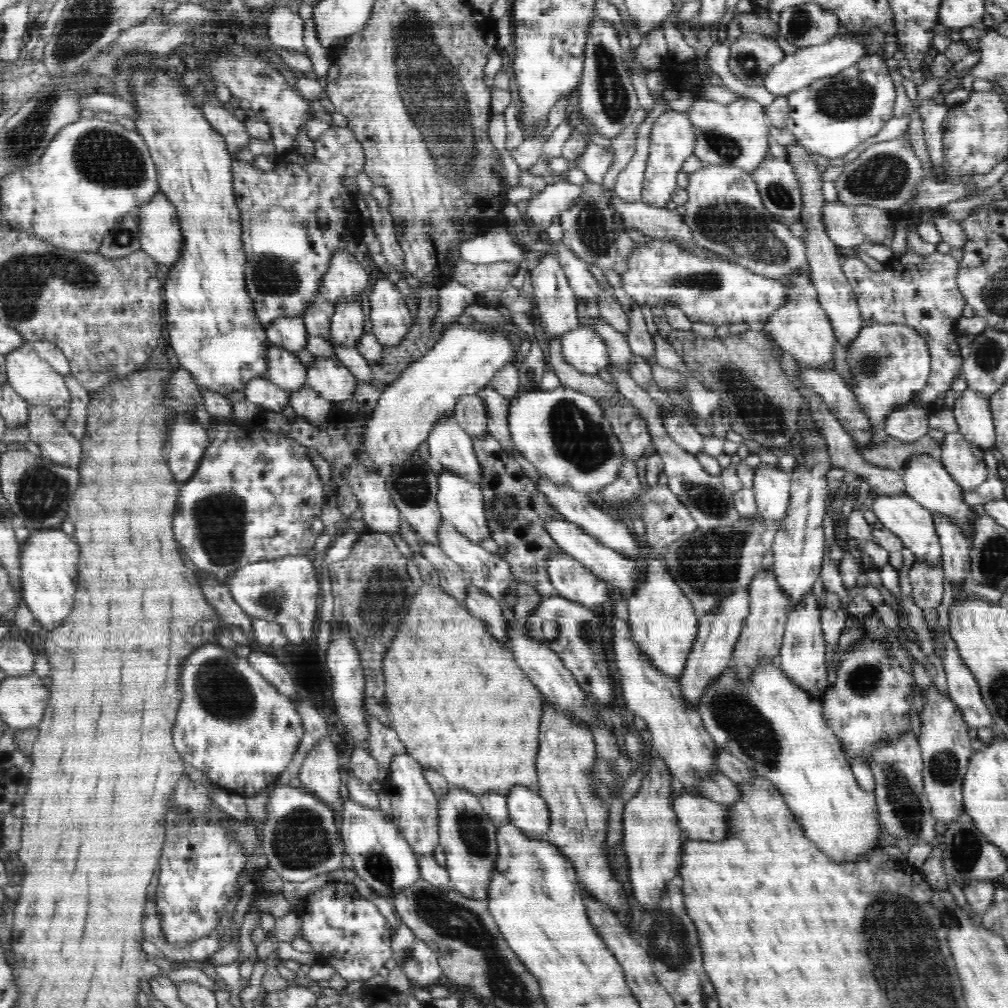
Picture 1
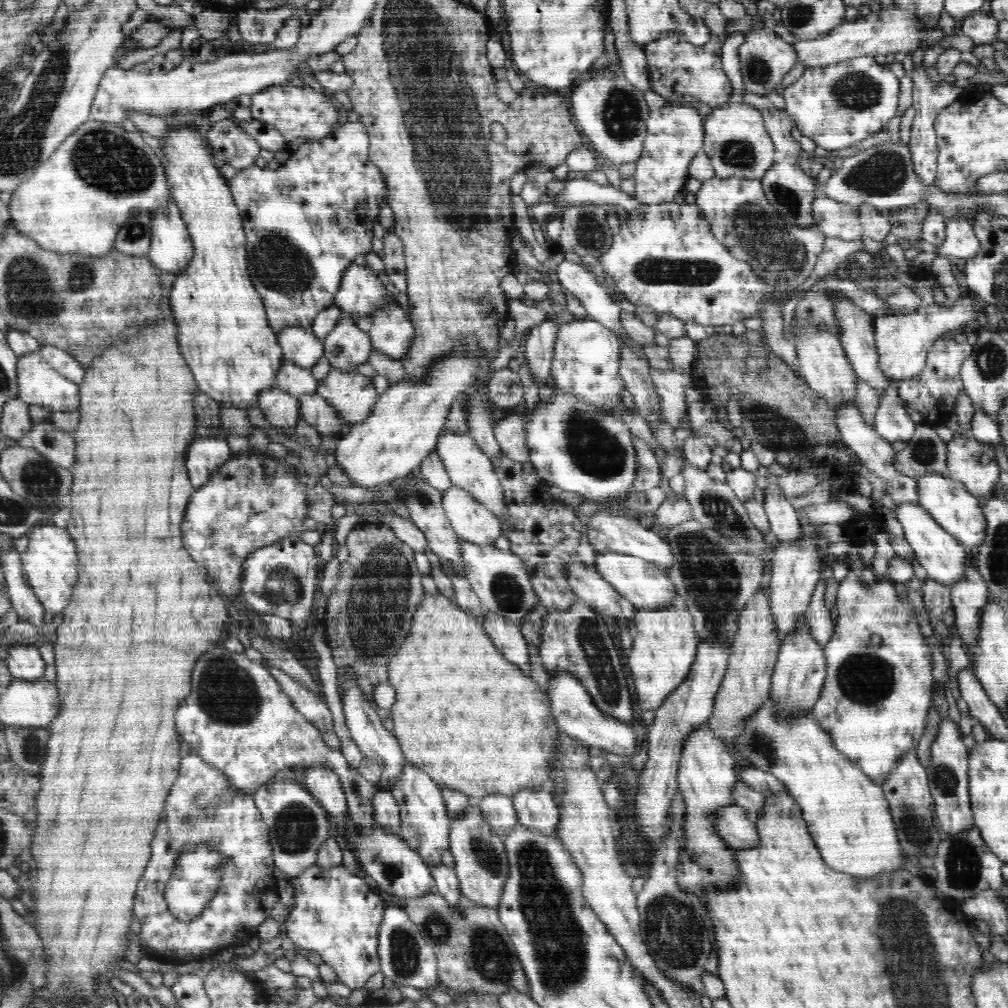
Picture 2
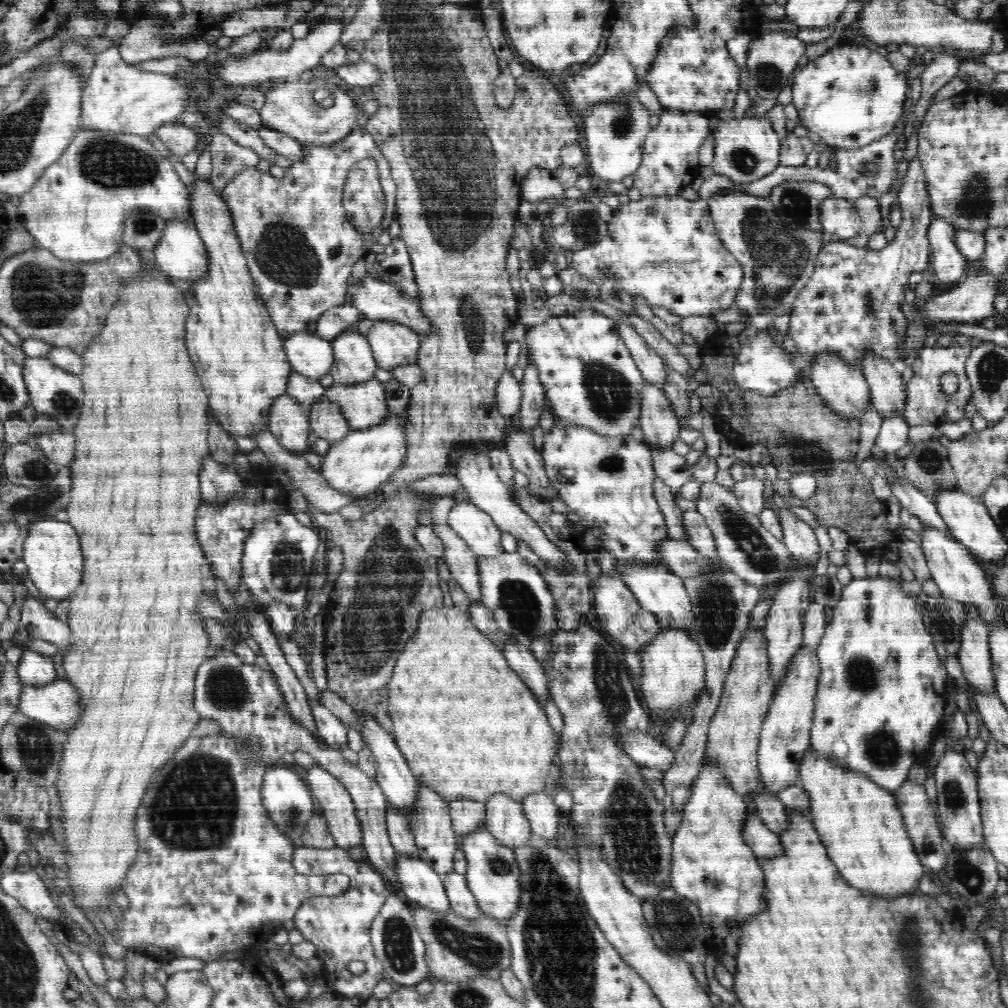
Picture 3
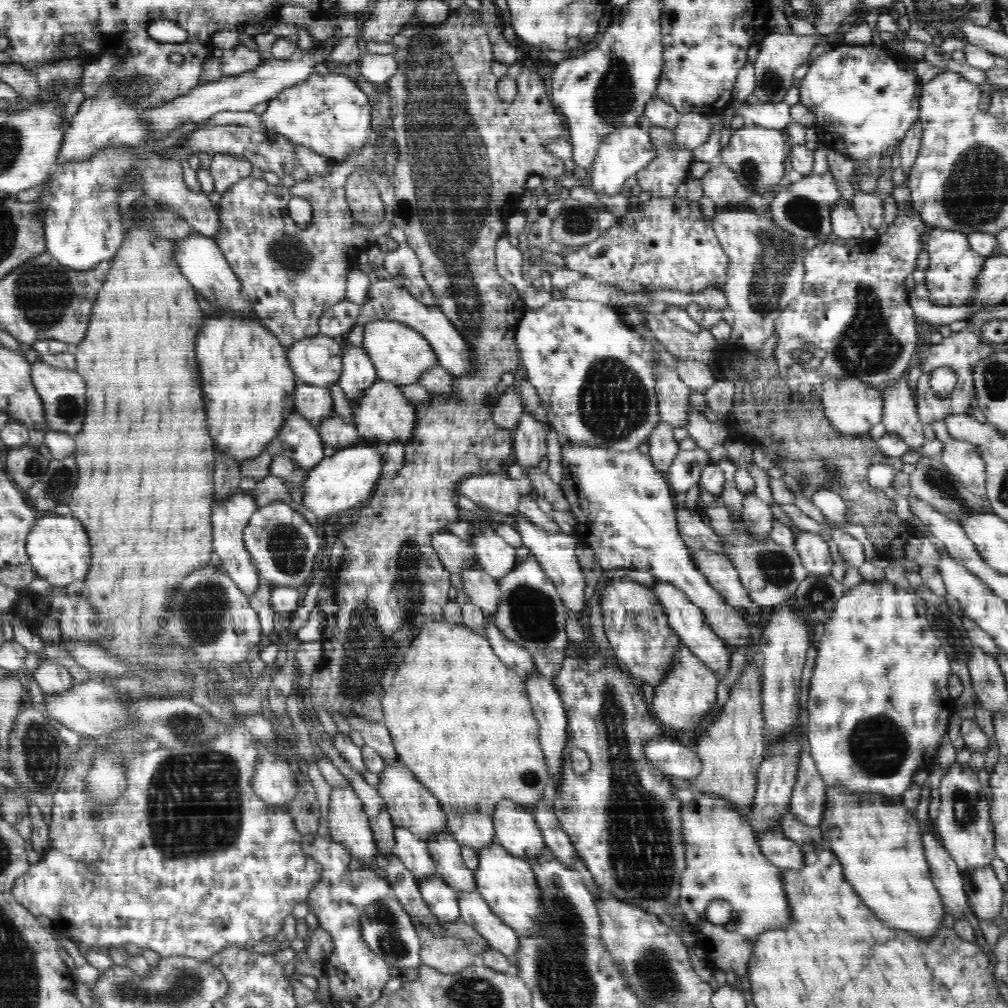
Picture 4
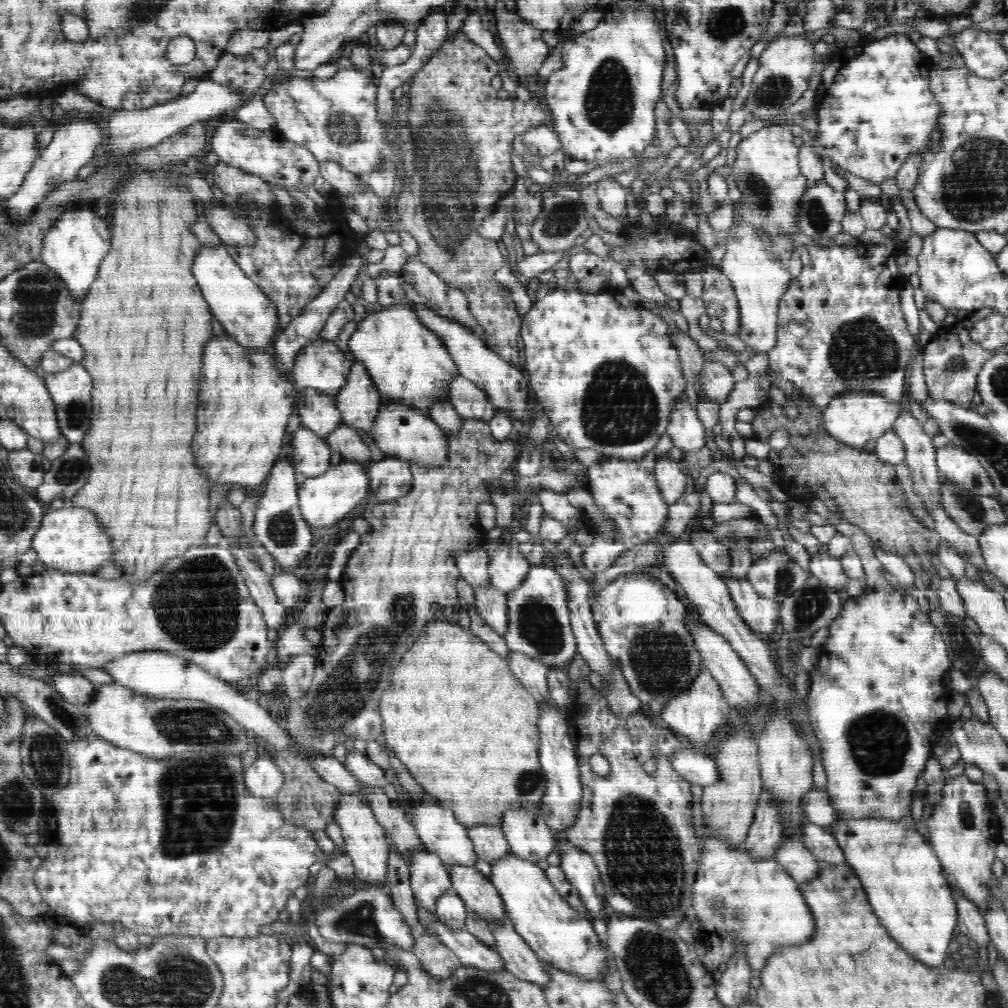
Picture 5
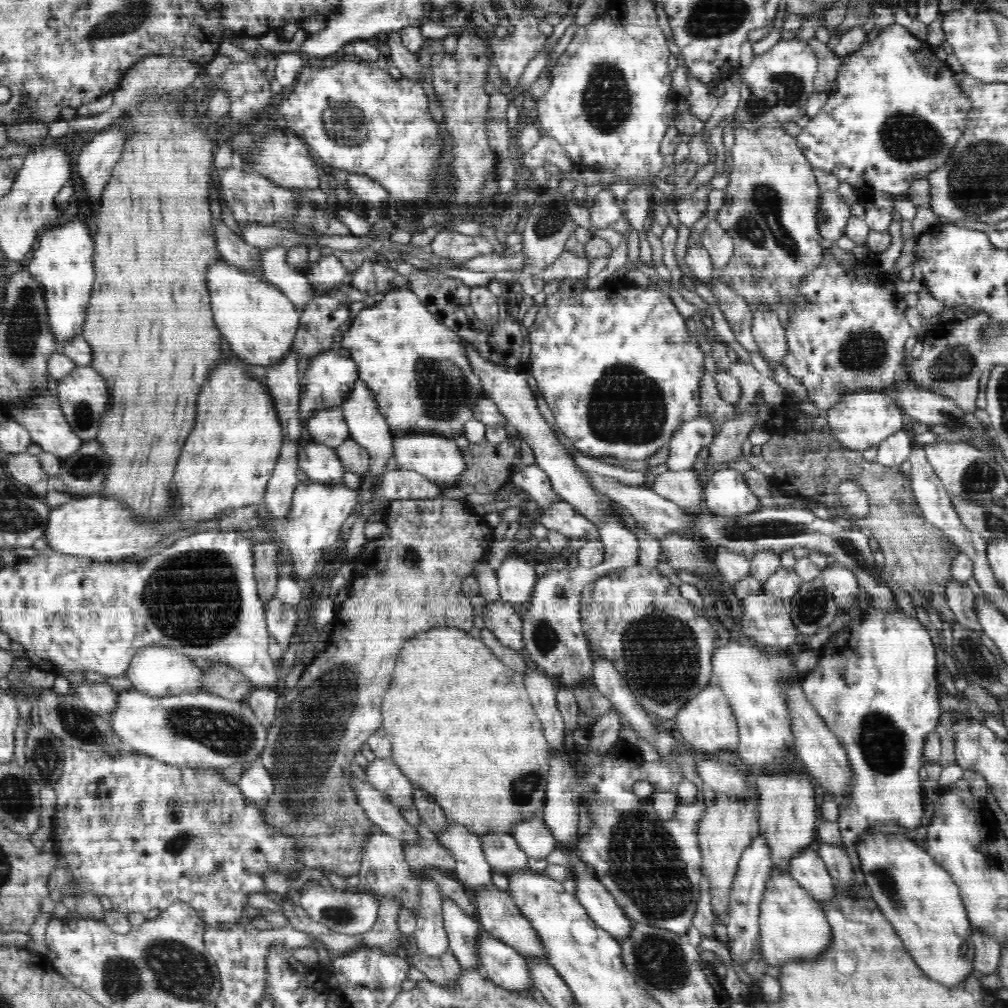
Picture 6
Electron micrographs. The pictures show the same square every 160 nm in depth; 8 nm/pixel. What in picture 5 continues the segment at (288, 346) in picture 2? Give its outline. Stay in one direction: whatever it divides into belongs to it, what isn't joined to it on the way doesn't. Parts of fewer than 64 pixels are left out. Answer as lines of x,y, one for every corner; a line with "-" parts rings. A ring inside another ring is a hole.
316,340
300,350
291,370
294,382
301,389
312,387
322,393
335,396
344,386
353,361
344,357
344,352
335,344
335,341

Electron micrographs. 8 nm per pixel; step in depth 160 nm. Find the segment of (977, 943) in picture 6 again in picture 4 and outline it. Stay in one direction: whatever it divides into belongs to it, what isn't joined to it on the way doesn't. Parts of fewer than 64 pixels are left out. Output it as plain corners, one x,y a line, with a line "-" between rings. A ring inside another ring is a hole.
923,785
919,796
918,805
914,809
915,817
917,818
921,833
922,833
922,846
924,851
925,860
929,868
929,874
933,880
933,885
937,888
938,894
940,894
944,906
951,912
954,919
959,920
966,917
966,914
972,914
973,910
968,904
968,897
963,887
963,878
961,872
958,870
957,864
952,859
952,855
942,845
942,841
930,831
930,824
927,824
925,820
928,820
928,805
930,804
930,791
928,786

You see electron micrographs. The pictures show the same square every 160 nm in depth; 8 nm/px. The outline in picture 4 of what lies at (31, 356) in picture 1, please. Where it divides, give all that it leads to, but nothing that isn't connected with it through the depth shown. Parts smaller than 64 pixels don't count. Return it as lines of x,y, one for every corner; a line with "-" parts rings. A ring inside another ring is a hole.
37,360
31,364
31,379
38,394
42,397
45,417
52,431
60,431
70,436
80,432
84,422
86,406
85,380
75,370
62,370

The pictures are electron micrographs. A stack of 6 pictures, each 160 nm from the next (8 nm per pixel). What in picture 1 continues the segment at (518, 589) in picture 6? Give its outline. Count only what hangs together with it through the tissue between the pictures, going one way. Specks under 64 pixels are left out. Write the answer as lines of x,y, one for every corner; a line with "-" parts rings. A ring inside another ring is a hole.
443,469
436,501
443,520
473,543
490,537
484,496
478,484

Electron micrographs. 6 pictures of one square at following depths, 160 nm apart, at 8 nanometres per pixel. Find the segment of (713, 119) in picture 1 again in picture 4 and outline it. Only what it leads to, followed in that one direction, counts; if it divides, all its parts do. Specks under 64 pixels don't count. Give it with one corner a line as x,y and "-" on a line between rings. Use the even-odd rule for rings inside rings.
746,125
732,132
727,146
721,148
717,162
731,168
738,182
752,189
752,194
766,194
784,177
784,160
791,151
788,134
756,125

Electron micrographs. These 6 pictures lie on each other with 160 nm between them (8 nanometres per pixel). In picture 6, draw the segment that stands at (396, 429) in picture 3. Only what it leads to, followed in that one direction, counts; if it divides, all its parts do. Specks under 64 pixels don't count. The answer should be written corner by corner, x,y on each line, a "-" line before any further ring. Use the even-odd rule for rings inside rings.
314,480
300,483
295,488
290,515
272,525
275,535
289,548
293,564
288,571
297,580
308,581
315,573
326,546
340,544
342,524
357,509
358,492
342,483
322,484

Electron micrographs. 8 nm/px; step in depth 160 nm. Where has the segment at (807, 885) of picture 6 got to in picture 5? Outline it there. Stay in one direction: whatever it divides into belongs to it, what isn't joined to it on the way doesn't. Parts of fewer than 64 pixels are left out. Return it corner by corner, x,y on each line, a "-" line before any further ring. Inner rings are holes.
800,837
784,838
773,859
798,883
807,883
819,875
821,862
801,842

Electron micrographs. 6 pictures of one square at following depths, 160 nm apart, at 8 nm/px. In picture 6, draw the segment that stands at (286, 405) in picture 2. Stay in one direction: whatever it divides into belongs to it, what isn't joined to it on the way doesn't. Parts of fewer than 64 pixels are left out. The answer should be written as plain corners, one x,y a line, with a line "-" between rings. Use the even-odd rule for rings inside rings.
306,439
297,458
299,468
310,480
322,484
342,483
345,469
334,449

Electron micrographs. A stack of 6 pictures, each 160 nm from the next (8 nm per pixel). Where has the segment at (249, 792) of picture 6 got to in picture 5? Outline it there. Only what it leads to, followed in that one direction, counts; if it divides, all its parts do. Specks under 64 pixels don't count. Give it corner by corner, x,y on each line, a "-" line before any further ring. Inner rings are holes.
261,746
256,760
245,768
244,782
246,789
258,799
274,799
284,784
284,773
274,764
272,755
265,746

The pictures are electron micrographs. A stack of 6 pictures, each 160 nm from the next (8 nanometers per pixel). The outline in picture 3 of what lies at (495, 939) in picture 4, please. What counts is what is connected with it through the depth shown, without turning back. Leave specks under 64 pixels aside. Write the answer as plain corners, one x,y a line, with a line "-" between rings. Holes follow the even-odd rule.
452,871
443,876
443,885
450,903
451,910
461,918
476,920
482,916
476,899
467,885
465,875

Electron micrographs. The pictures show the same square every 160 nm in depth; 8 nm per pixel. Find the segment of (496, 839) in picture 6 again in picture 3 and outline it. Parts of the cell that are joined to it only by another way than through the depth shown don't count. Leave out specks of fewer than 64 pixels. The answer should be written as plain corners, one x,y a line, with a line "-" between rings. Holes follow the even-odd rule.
459,798
448,802
453,831
457,834
458,846
462,836
484,827
485,802

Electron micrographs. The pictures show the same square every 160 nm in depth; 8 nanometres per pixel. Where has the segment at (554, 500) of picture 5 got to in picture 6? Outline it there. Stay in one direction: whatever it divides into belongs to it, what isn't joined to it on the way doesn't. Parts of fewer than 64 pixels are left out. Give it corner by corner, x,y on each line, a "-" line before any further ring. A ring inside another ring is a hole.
563,499
552,504
548,510
543,510
539,520
548,530
555,530
568,538
599,539
599,532
594,522
580,515

